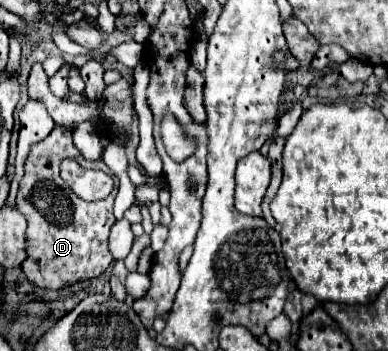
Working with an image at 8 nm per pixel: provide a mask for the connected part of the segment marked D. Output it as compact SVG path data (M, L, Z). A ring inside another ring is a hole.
M55 125L55 129L37 145L25 163L25 175L19 183L17 209L27 219L27 261L21 265L31 283L43 289L65 289L83 279L93 279L105 273L113 263L109 251L109 229L115 223L113 201L118 193L119 178L104 162L87 162L71 139L71 129ZM74 158L86 169L100 169L115 179L115 191L103 201L85 201L67 187L59 175L59 163Z

